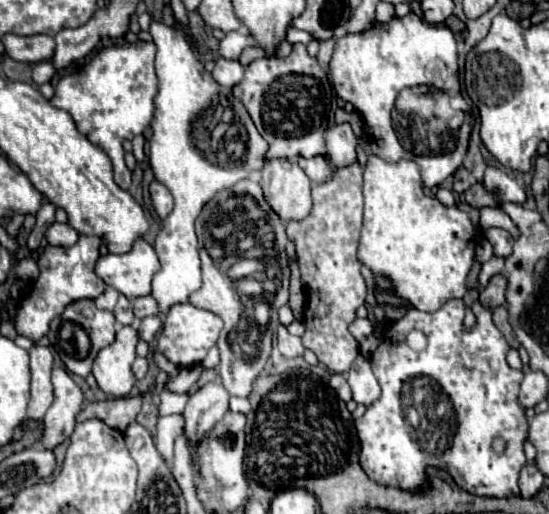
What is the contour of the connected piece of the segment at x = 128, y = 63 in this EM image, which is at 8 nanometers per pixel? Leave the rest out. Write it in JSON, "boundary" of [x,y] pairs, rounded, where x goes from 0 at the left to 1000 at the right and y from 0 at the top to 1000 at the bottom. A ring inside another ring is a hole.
{"boundary":[[[277,80],[197,88],[179,99],[149,134],[117,146],[95,189],[95,204],[124,216],[135,228],[146,259],[153,259],[168,278],[193,294],[208,321],[208,352],[222,368],[233,368],[240,356],[237,333],[226,317],[222,278],[255,263],[273,243],[281,220],[277,193],[288,177],[282,97]]]}

